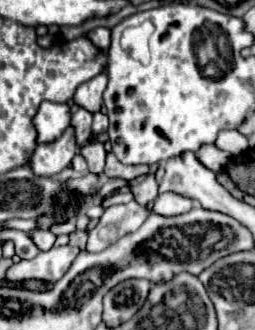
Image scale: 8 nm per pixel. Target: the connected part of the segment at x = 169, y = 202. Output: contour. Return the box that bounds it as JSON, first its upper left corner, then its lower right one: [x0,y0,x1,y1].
[153,192,193,216]

